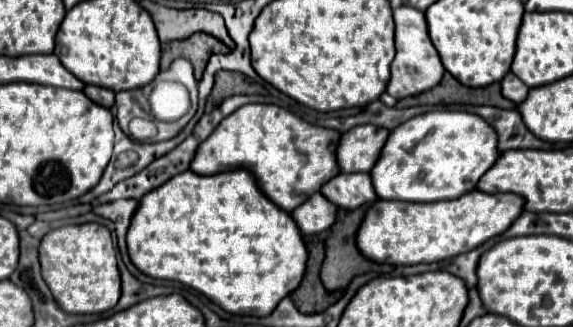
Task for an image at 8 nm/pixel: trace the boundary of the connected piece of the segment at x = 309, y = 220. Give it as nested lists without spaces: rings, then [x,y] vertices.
[[[315,193],[303,205],[299,205],[291,213],[291,217],[303,235],[313,235],[321,233],[323,229],[329,229],[335,223],[335,213],[337,207],[321,193]]]

